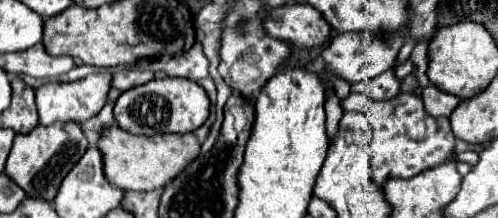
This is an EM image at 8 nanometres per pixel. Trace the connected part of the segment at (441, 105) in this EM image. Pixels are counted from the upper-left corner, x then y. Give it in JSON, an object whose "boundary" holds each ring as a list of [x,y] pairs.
{"boundary":[[[434,85],[424,87],[422,101],[424,101],[424,107],[426,107],[428,115],[432,115],[432,117],[440,117],[440,115],[448,117],[454,111],[454,107],[460,103],[460,99],[456,95],[440,91]]]}

